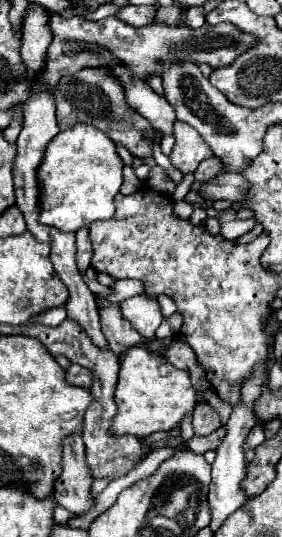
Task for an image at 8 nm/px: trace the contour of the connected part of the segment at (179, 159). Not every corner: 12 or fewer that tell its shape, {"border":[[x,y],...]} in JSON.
{"border":[[175,121],[169,159],[181,173],[193,173],[213,151],[197,129]]}

